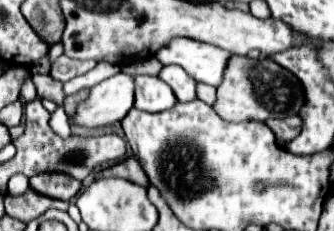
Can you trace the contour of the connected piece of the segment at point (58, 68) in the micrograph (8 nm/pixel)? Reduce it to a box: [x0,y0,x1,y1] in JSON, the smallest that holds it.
[50,55,96,83]

